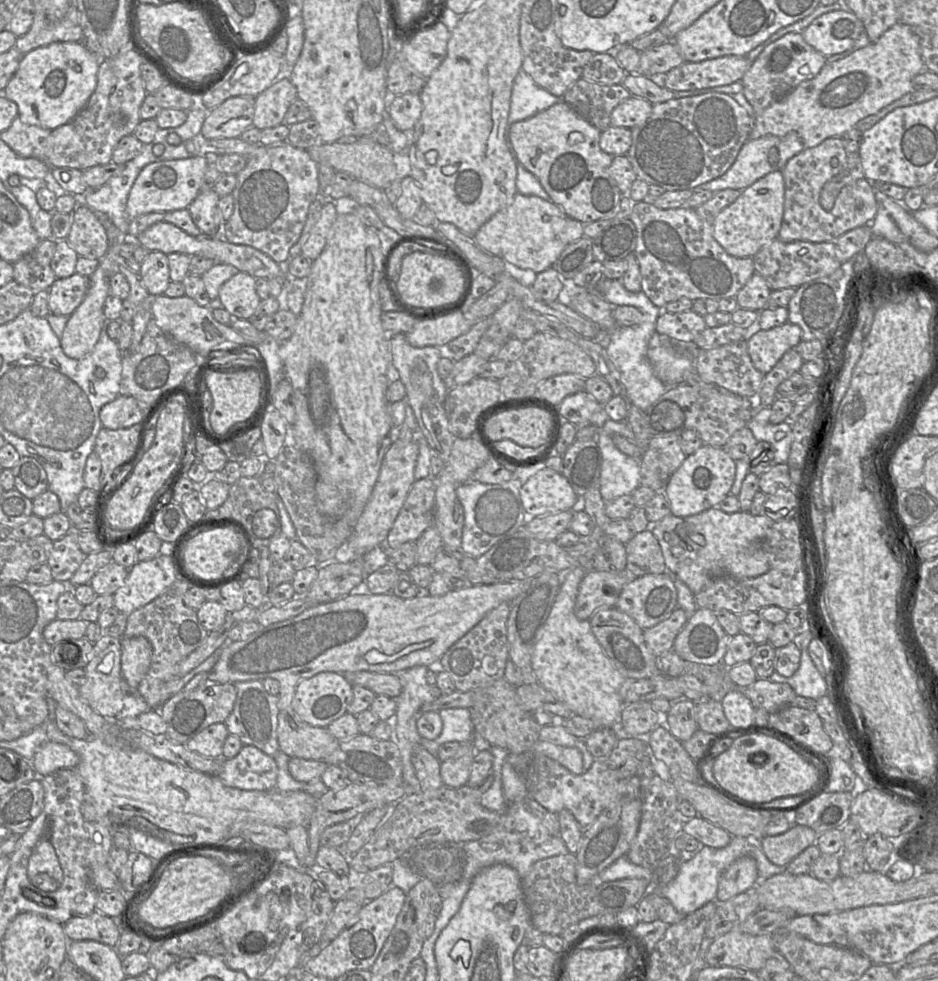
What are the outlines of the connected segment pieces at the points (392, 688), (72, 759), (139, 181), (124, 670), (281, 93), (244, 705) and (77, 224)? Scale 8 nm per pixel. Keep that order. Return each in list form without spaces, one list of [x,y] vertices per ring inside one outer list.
[[[357,671],[341,673],[354,686],[360,685],[373,691],[376,695],[391,698],[398,697],[402,692],[402,684],[398,674]]]
[[[46,741],[37,749],[32,765],[37,777],[44,777],[60,769],[75,768],[79,761],[78,754],[68,746]]]
[[[206,155],[186,159],[158,161],[145,166],[136,178],[126,203],[128,226],[134,218],[152,212],[187,209],[200,193],[200,186],[209,164]]]
[[[143,636],[121,638],[121,674],[129,690],[137,690],[149,670],[152,645]]]
[[[280,76],[255,97],[253,126],[262,131],[281,125],[288,108],[296,99],[295,86],[287,76]]]
[[[260,680],[233,683],[236,700],[233,710],[225,720],[229,734],[237,736],[243,745],[252,745],[273,757],[280,749],[277,738],[278,696],[269,694]]]
[[[84,203],[73,211],[73,224],[66,238],[79,257],[102,259],[109,248],[109,240],[99,216]]]

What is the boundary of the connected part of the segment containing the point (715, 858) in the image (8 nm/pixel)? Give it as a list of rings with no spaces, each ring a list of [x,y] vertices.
[[[732,836],[730,843],[722,848],[704,845],[692,859],[681,863],[675,879],[663,888],[663,896],[672,903],[679,913],[689,915],[695,912],[709,901],[716,899],[721,875],[733,861],[742,856],[750,856],[756,860],[757,883],[765,881],[773,875],[786,872],[786,866],[778,866],[768,860],[760,847],[760,841],[757,840],[753,836],[746,838]]]

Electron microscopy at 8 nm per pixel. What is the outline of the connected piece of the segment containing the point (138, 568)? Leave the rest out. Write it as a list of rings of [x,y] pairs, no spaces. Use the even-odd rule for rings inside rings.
[[[164,551],[156,557],[136,562],[128,570],[123,585],[113,594],[114,607],[129,615],[163,594],[178,579],[170,556]]]

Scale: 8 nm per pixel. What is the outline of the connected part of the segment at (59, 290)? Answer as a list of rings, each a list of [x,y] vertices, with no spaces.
[[[78,273],[68,278],[57,278],[48,289],[50,313],[70,316],[83,301],[88,287],[89,277]]]

